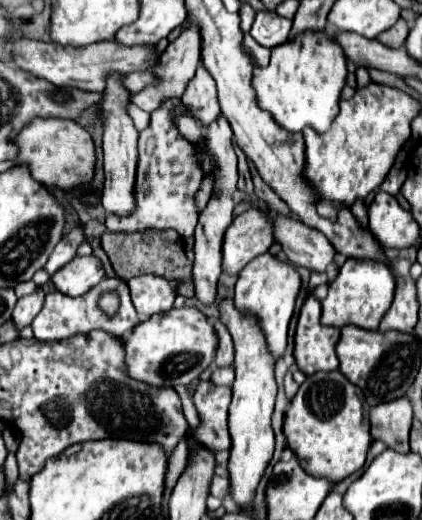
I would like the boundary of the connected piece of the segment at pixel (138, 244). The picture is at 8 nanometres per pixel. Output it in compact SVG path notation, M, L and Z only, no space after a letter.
M105 230L101 236L101 246L105 250L105 254L109 256L115 274L121 280L131 280L135 276L141 274L155 274L167 280L177 280L177 294L191 298L193 292L193 282L191 282L191 262L185 256L183 250L183 238L179 238L179 234L175 234L173 230L165 230L165 232L109 232Z

